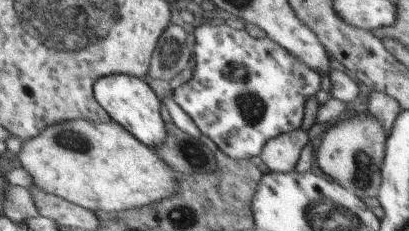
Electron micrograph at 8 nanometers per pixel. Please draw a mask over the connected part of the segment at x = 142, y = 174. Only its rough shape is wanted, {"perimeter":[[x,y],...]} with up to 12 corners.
{"perimeter":[[64,119],[17,155],[46,194],[109,214],[174,169],[113,120]]}

